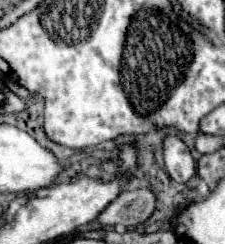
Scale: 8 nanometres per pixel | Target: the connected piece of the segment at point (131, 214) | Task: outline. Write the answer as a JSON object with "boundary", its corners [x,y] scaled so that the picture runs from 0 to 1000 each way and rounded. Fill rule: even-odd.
{"boundary":[[[613,770],[542,787],[471,861],[436,885],[436,910],[453,926],[613,926],[649,910],[693,861],[693,803],[667,770]]]}

